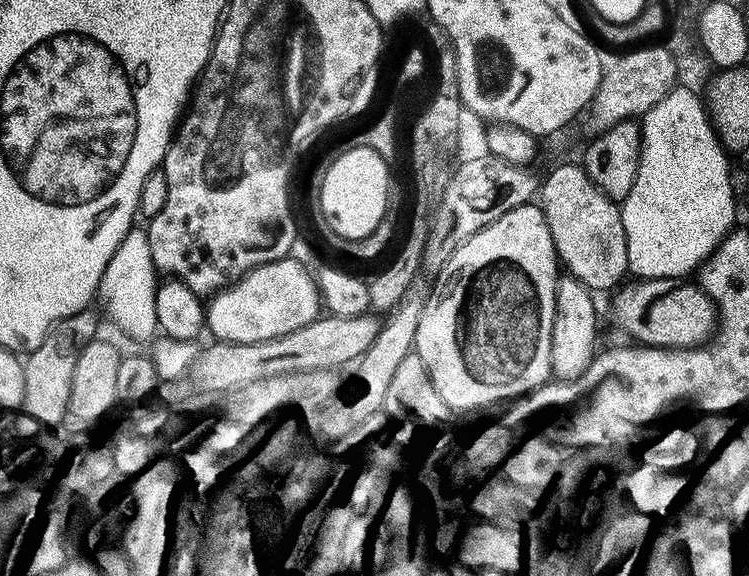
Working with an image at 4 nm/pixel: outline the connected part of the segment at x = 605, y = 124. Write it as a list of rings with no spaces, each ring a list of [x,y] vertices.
[[[640,46],[635,50],[625,51],[628,53],[613,68],[611,65],[605,71],[587,113],[589,133],[599,134],[623,120],[643,117],[654,106],[654,102],[662,102],[669,90],[677,87],[675,58],[671,50],[667,46],[648,47],[652,46]]]

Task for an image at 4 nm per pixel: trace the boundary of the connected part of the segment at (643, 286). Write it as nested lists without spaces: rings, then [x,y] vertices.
[[[640,278],[632,282],[636,284],[625,283],[612,300],[613,322],[625,328],[636,339],[633,341],[649,348],[695,348],[697,344],[705,343],[718,328],[716,306],[700,289],[699,283],[692,281],[691,284],[690,281],[688,278]]]

